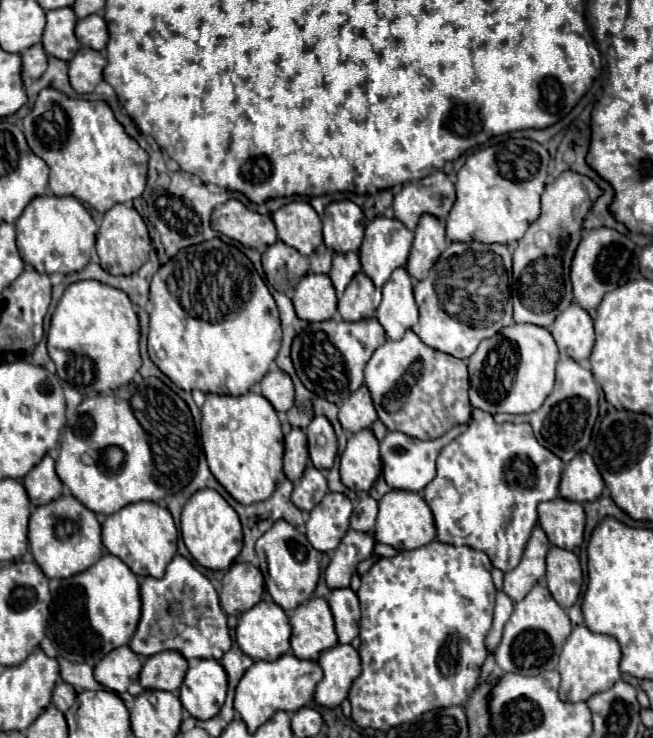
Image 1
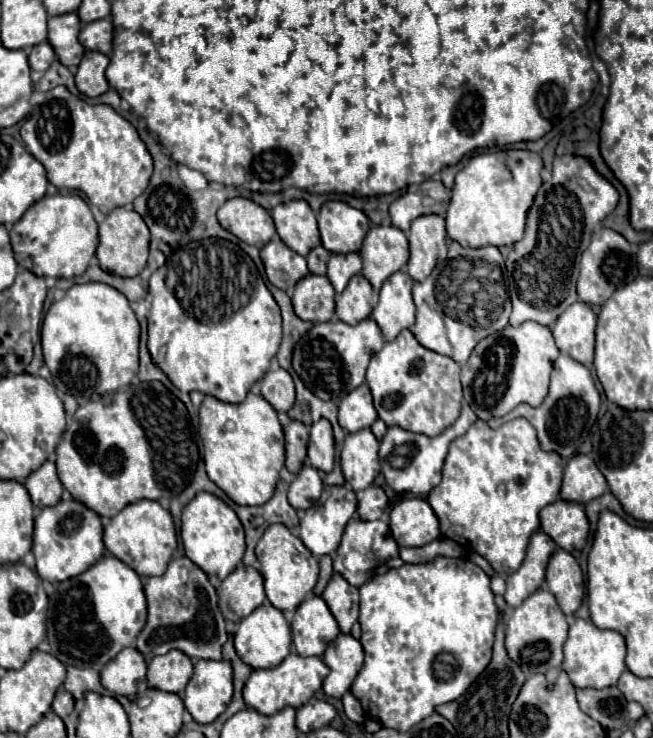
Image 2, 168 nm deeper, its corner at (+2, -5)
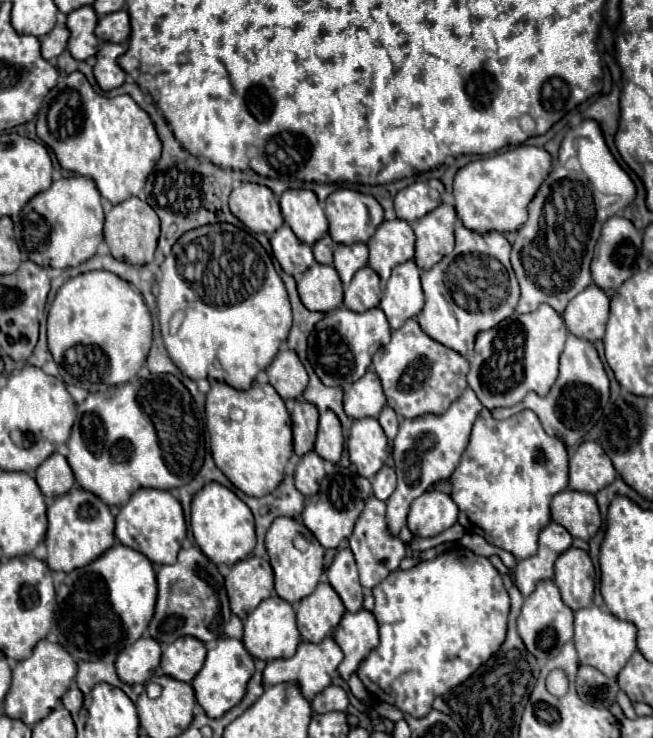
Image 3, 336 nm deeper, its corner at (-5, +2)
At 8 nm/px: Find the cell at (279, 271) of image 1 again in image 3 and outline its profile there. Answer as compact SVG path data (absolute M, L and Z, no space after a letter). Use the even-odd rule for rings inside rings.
M287 225L275 231L275 235L271 237L271 247L273 247L273 255L279 261L281 269L287 275L295 277L297 281L315 261L311 247L301 243Z

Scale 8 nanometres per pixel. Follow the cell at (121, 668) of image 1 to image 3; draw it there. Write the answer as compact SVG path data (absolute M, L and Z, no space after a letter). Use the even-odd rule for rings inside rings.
M141 637L131 647L123 649L115 661L117 675L127 685L147 683L155 675L161 659L161 647L151 637Z

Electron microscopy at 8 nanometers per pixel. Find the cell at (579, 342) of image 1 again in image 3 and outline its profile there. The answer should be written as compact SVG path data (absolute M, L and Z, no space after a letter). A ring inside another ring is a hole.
M589 285L585 291L581 291L577 297L573 297L563 313L563 321L565 321L567 329L575 337L583 337L585 341L591 341L591 343L603 339L607 319L609 319L609 297L597 285Z

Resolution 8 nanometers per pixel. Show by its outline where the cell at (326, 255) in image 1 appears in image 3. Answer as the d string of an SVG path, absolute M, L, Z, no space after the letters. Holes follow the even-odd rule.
M329 235L321 237L321 239L313 245L315 261L317 261L317 263L325 263L325 265L331 265L331 263L333 263L333 249L335 249L335 241L333 241Z

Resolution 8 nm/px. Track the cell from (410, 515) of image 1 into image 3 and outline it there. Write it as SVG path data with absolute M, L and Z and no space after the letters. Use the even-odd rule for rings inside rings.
M429 489L411 503L407 527L417 537L435 537L457 523L457 505L447 493Z

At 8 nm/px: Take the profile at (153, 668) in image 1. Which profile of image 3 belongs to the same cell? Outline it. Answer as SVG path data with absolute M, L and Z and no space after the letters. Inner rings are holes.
M179 637L171 643L161 655L161 669L165 675L191 683L193 677L199 673L205 661L205 645L195 637Z

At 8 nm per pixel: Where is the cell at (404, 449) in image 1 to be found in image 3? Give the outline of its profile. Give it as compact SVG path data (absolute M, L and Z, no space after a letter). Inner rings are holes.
M465 389L465 393L457 401L453 401L443 415L439 417L425 415L425 417L401 421L399 433L393 439L393 451L391 451L395 461L395 471L397 471L397 489L387 499L387 523L391 533L397 535L405 525L407 511L413 499L423 495L437 481L451 477L451 473L459 465L459 459L467 447L471 427L481 409L483 405L475 397L475 393L471 389Z

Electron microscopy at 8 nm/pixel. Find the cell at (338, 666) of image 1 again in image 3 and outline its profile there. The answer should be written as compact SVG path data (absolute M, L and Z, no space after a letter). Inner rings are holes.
M369 611L345 613L341 623L333 635L335 643L341 647L345 659L339 665L339 675L349 681L349 677L357 671L359 663L379 645L377 621Z

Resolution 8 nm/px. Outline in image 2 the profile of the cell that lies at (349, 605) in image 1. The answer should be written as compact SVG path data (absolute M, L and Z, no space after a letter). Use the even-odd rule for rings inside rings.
M334 572L322 598L326 600L330 612L334 614L340 630L348 634L352 624L358 620L358 588L350 586L342 578L342 574Z

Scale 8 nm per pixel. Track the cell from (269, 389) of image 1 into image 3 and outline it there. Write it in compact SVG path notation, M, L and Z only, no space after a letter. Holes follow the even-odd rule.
M289 349L277 353L275 361L267 367L267 377L281 399L301 399L309 379L295 351Z

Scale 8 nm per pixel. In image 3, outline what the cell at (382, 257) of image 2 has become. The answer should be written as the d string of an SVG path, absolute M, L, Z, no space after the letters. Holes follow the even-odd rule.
M403 219L383 221L371 241L369 247L369 267L375 269L385 283L391 275L391 269L399 263L413 259L415 253L415 233Z

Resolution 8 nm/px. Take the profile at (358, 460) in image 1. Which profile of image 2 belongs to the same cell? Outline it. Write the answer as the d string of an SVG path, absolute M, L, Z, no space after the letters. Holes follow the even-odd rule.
M368 428L348 434L340 454L340 462L344 478L352 490L358 492L368 488L380 472L378 440L374 438L374 434Z

